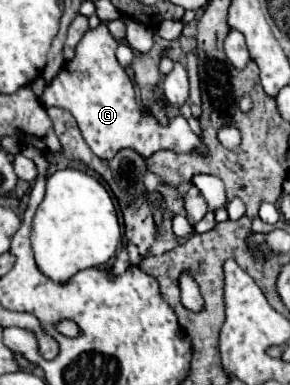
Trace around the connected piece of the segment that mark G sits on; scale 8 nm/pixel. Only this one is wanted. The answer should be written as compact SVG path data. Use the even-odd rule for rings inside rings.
M105 23L97 29L89 29L81 39L75 57L65 63L59 75L45 87L39 103L43 107L67 109L75 117L89 149L107 161L113 159L117 151L127 147L139 151L143 157L151 157L163 149L171 149L175 153L191 153L199 149L201 155L207 155L209 149L189 129L187 119L173 119L169 125L159 125L153 115L141 113L133 95L133 83L129 81L125 69L117 63L117 45L119 43L113 39Z

